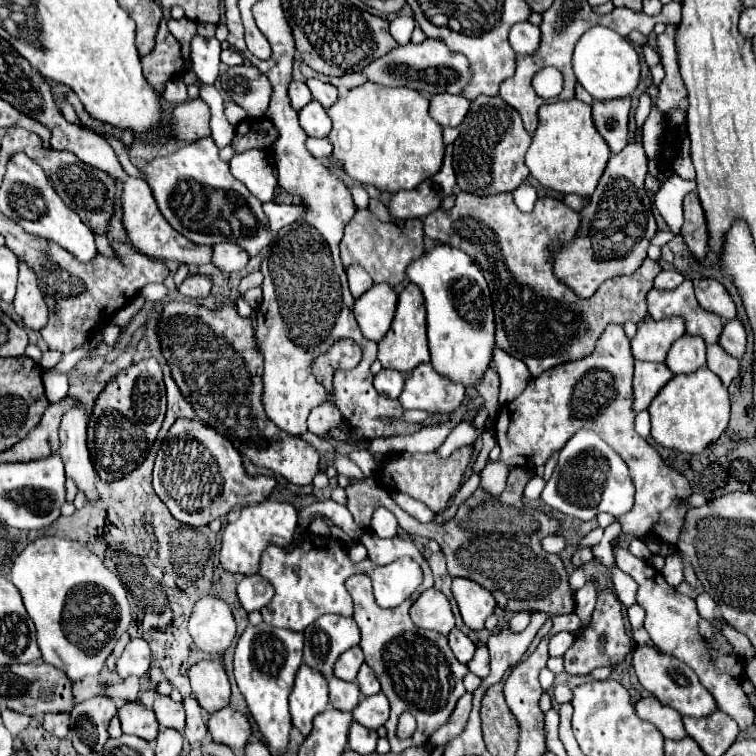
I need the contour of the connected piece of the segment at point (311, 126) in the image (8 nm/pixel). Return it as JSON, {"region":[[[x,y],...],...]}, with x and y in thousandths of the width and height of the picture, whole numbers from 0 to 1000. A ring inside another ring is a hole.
{"region":[[[417,134],[406,136],[406,142],[401,142],[396,147],[396,163],[398,163],[401,173],[409,181],[433,181],[433,176],[438,173],[438,157],[435,157],[435,152]]]}

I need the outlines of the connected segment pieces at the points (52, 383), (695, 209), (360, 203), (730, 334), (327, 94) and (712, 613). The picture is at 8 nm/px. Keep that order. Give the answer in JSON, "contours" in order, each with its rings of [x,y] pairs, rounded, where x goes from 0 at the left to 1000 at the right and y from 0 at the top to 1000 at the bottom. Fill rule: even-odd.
{"contours":[[[[73,485],[57,488],[57,509],[65,533],[75,533],[89,522],[89,496]]],[[[922,255],[906,258],[903,284],[906,284],[906,295],[901,300],[901,313],[906,316],[911,332],[919,340],[933,340],[938,332],[938,327],[935,327],[935,298],[933,298],[930,274],[927,274]]],[[[467,247],[464,255],[467,255],[467,266],[470,266],[470,271],[475,276],[485,276],[488,274],[488,258],[485,258],[485,253],[480,247]]],[[[967,422],[959,427],[956,440],[951,446],[951,456],[959,462],[959,467],[970,470],[972,475],[980,475],[988,456],[988,443],[978,422]]],[[[406,104],[403,110],[406,110],[414,131],[422,134],[430,144],[438,142],[438,139],[446,134],[446,115],[435,112],[435,110],[427,110],[427,107],[422,107],[422,104]]],[[[927,784],[919,795],[922,795],[922,806],[925,806],[925,813],[927,816],[935,816],[935,821],[948,819],[948,813],[951,813],[948,800],[946,800],[946,795],[935,784]]]]}

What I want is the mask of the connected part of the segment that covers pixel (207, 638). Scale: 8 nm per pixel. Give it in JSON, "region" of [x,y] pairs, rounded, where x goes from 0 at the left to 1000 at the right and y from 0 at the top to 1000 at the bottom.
{"region":[[[269,790],[250,816],[250,837],[271,864],[295,864],[311,845],[311,819],[303,800],[290,790]]]}

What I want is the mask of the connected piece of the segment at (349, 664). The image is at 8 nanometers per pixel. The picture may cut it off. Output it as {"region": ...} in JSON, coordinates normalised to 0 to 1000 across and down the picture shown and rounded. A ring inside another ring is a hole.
{"region":[[[475,856],[459,858],[443,877],[443,896],[454,901],[470,901],[478,877],[480,877],[480,861]]]}

